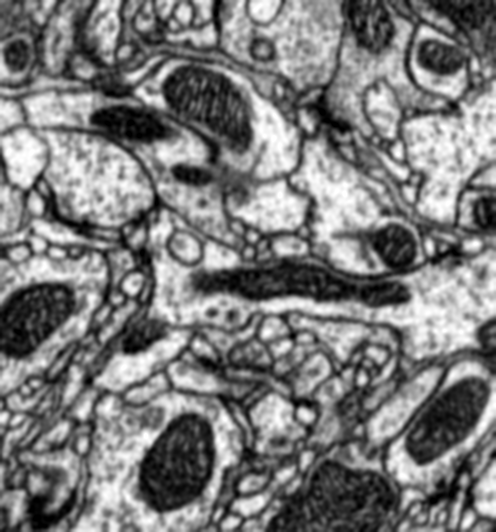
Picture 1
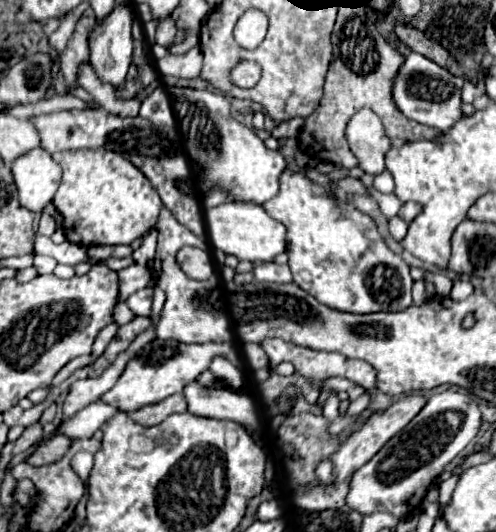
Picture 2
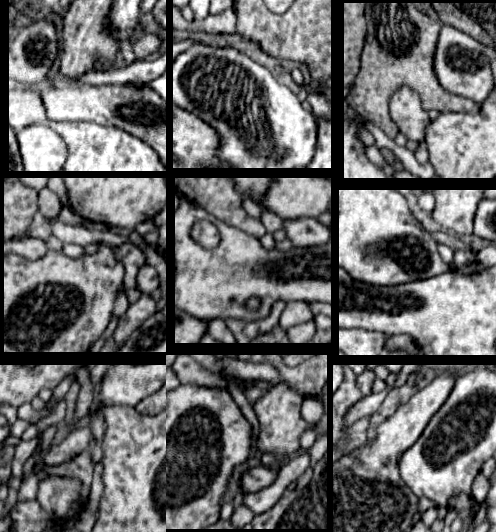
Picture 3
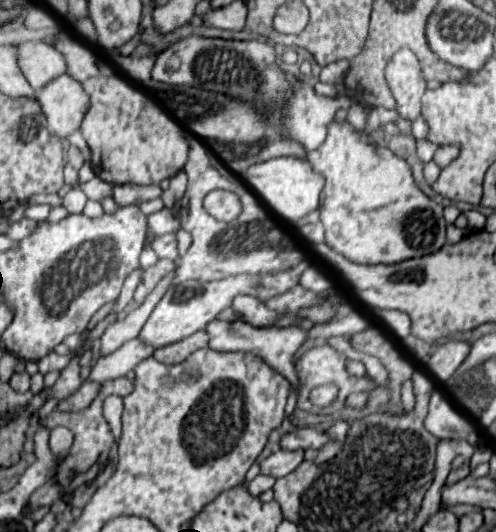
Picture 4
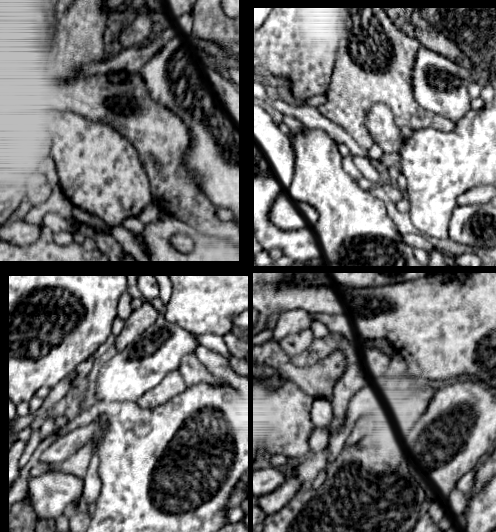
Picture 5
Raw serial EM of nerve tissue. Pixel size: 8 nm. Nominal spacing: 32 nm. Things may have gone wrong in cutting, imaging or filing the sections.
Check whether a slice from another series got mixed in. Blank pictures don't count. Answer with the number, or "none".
none

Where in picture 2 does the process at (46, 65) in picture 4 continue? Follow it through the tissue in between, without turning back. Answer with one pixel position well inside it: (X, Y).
(14, 137)

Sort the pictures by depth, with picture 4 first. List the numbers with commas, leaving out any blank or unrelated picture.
4, 2, 1, 3, 5

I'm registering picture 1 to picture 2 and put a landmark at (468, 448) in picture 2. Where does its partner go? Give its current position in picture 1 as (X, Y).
(493, 426)

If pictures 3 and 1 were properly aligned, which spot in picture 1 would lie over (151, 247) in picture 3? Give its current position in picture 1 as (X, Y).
(137, 250)

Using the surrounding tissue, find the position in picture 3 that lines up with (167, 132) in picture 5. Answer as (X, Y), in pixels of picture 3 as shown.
(186, 133)

